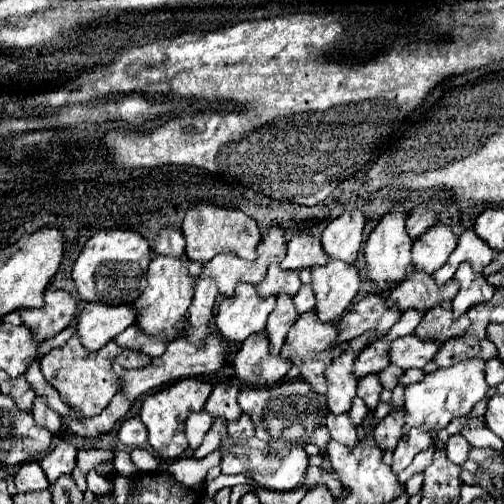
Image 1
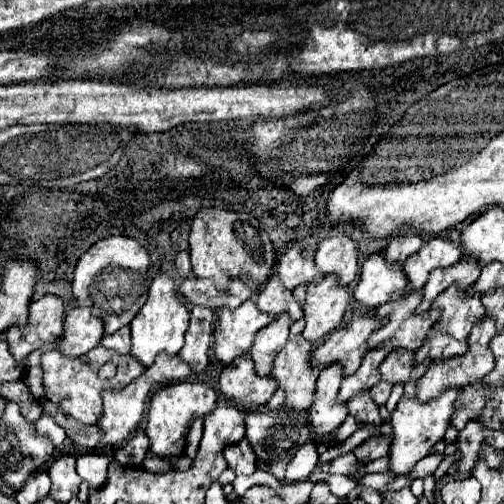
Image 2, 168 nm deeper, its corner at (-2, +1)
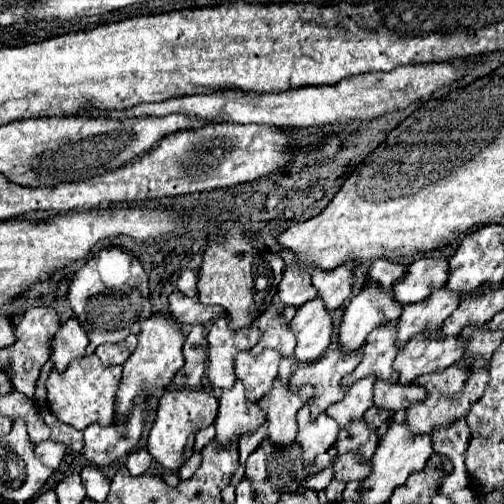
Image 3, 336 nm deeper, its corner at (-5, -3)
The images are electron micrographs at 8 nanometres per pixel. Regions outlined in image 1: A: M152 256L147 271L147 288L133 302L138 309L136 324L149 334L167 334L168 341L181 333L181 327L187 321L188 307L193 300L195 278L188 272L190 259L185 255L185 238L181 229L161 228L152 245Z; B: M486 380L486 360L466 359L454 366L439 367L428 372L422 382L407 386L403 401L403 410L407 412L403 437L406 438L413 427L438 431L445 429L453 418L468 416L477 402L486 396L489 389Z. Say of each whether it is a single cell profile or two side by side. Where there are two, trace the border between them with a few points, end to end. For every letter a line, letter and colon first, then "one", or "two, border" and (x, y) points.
A: two, border (154, 255), (169, 254), (184, 255)
B: one

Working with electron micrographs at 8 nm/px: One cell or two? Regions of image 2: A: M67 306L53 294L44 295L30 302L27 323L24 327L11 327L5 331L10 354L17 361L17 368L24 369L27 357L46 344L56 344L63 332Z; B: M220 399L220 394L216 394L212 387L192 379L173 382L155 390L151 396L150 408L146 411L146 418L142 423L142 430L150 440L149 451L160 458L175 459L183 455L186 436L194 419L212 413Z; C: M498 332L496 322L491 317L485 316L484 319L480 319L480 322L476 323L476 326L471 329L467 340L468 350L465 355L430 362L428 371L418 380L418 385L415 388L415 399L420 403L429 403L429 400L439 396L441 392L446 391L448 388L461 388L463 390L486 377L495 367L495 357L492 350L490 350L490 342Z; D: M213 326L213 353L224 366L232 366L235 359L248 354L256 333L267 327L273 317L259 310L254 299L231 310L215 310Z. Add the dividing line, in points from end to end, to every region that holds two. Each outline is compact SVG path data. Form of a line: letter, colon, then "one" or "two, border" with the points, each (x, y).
A: one
B: one
C: one
D: one

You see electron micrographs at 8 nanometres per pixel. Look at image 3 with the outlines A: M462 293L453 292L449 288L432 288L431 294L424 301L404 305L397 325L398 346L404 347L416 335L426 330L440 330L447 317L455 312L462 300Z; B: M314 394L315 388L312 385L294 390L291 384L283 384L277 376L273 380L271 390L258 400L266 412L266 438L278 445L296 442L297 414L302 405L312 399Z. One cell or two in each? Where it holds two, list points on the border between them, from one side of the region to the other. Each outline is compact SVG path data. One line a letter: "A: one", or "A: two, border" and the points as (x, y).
A: one
B: one

